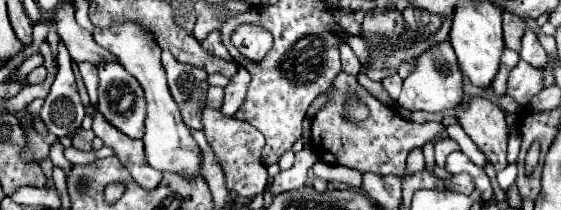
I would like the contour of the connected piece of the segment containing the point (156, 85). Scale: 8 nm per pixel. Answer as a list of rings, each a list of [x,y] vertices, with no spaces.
[[[133,23],[115,25],[111,29],[95,29],[93,39],[113,55],[117,55],[119,63],[141,83],[145,97],[147,97],[147,121],[145,121],[145,155],[151,167],[159,171],[175,171],[183,177],[193,177],[199,173],[201,163],[201,151],[197,143],[193,141],[187,125],[183,125],[179,109],[175,101],[171,99],[171,93],[167,89],[165,71],[161,67],[161,49],[155,43],[153,35]]]

